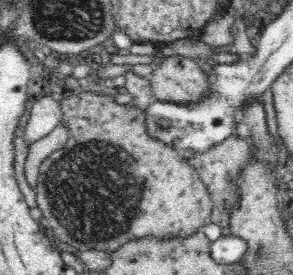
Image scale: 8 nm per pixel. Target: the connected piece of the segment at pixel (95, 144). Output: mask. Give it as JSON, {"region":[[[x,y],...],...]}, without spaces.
{"region":[[[83,95],[79,97],[67,96],[60,102],[62,116],[60,123],[68,131],[68,140],[66,144],[50,153],[39,166],[39,177],[37,180],[36,192],[37,208],[42,213],[42,223],[50,230],[50,236],[58,241],[67,243],[70,247],[75,247],[79,251],[86,249],[99,249],[115,251],[131,238],[140,238],[145,234],[155,234],[156,236],[188,236],[195,233],[210,219],[210,214],[214,209],[214,201],[211,198],[211,192],[203,178],[197,172],[197,168],[191,160],[185,159],[183,151],[179,151],[173,144],[168,144],[160,140],[148,130],[146,110],[139,106],[130,104],[121,105],[113,97],[93,97],[93,95]]]}

